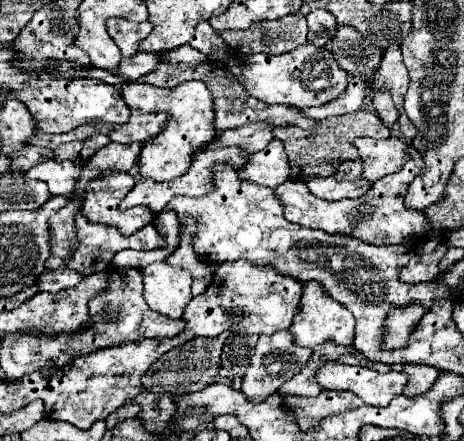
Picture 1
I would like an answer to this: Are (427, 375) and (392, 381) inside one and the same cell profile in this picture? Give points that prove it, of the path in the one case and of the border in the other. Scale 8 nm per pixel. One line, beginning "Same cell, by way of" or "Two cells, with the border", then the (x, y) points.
Two cells, with the border (403, 371), (408, 375), (408, 381), (405, 385), (403, 393)

